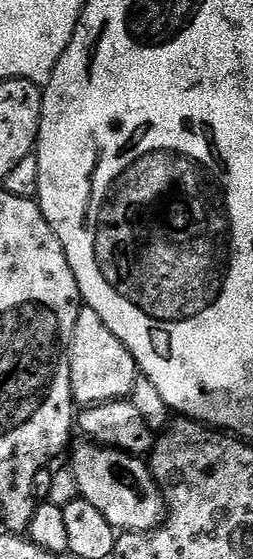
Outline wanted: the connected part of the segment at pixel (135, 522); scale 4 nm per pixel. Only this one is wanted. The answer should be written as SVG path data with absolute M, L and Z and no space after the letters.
M97 443L82 444L86 445L73 446L74 458L68 464L81 500L92 503L92 507L96 507L96 511L100 511L100 515L112 523L115 531L149 533L157 529L167 514L166 501L154 482L149 464L133 453L121 453L119 449L107 449Z

